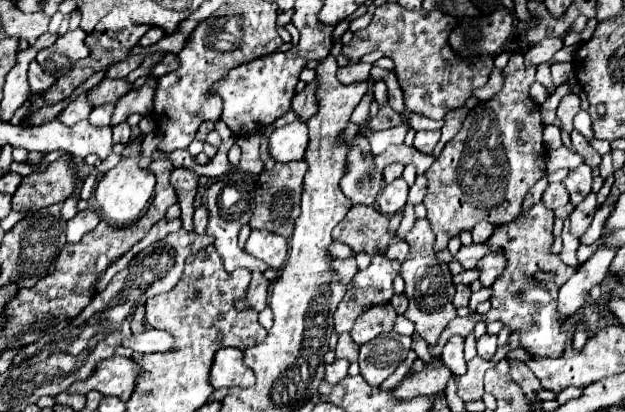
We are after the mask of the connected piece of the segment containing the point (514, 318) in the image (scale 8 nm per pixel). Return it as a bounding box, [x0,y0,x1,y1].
[462,203,600,357]

